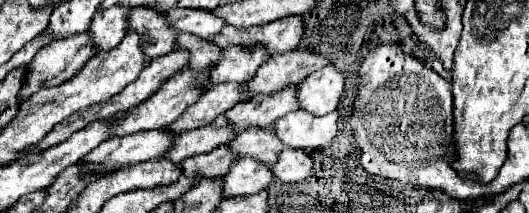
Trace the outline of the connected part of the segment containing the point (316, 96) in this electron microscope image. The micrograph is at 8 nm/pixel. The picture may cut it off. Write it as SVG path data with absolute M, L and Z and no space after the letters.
M332 65L308 75L298 87L298 105L312 115L326 115L336 109L344 93L346 77Z

